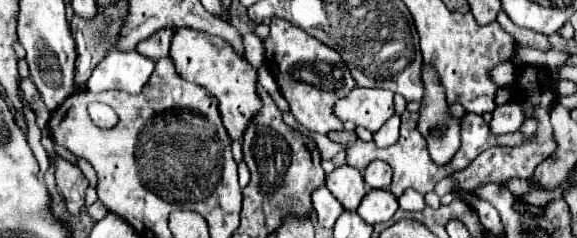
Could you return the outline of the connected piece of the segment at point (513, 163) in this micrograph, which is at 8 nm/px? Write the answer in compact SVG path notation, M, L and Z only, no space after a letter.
M531 97L527 101L527 115L537 115L539 117L539 133L537 133L535 141L527 141L527 145L523 145L519 149L489 149L487 153L481 153L479 157L475 157L471 161L471 165L465 171L459 171L459 173L439 181L437 187L435 187L435 193L439 197L443 197L447 193L453 193L453 191L467 191L467 193L471 193L473 189L477 189L481 185L487 185L487 183L505 185L509 179L515 179L515 177L517 179L529 179L533 175L535 167L555 153L557 141L555 141L551 123L549 123L549 111L541 111L541 109L535 111L535 101L531 101Z

